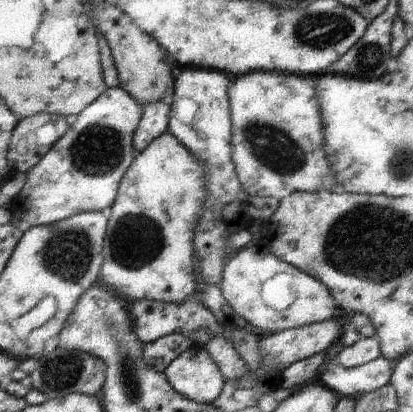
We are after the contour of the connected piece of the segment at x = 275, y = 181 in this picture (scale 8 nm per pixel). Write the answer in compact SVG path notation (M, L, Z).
M254 71L232 76L228 104L232 120L232 162L249 197L278 200L293 192L344 193L336 184L324 152L322 116L313 79L306 76Z

